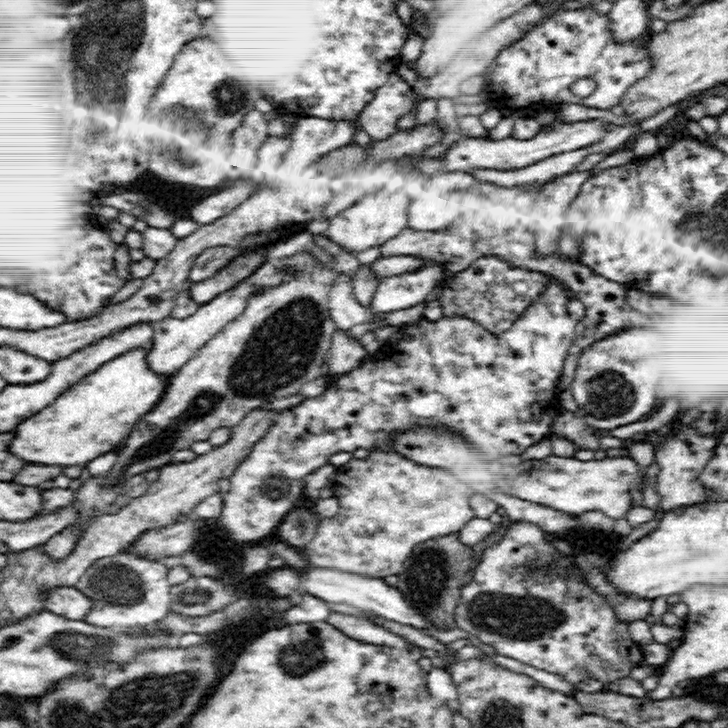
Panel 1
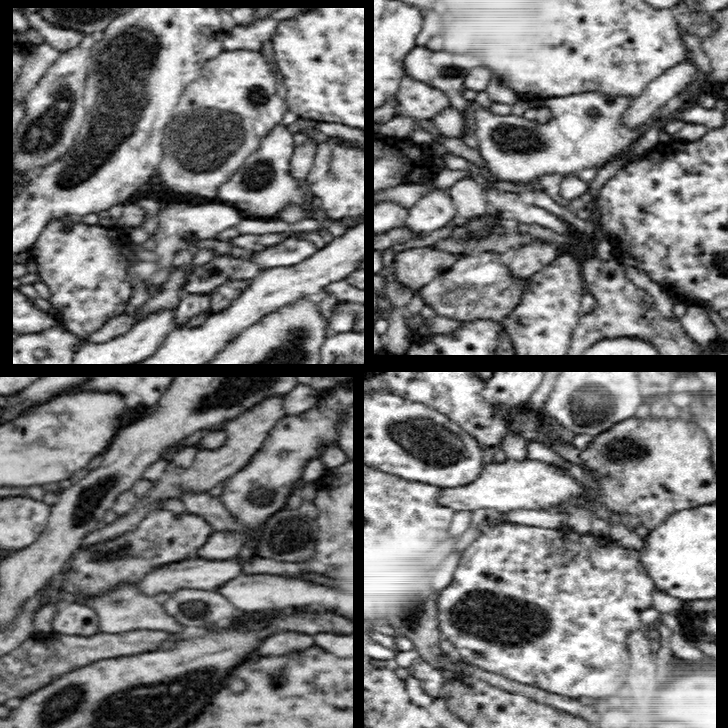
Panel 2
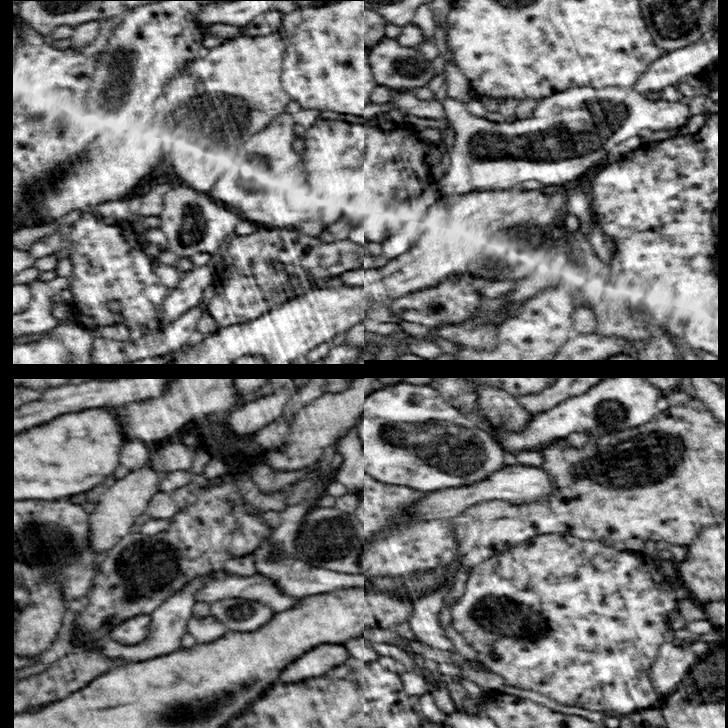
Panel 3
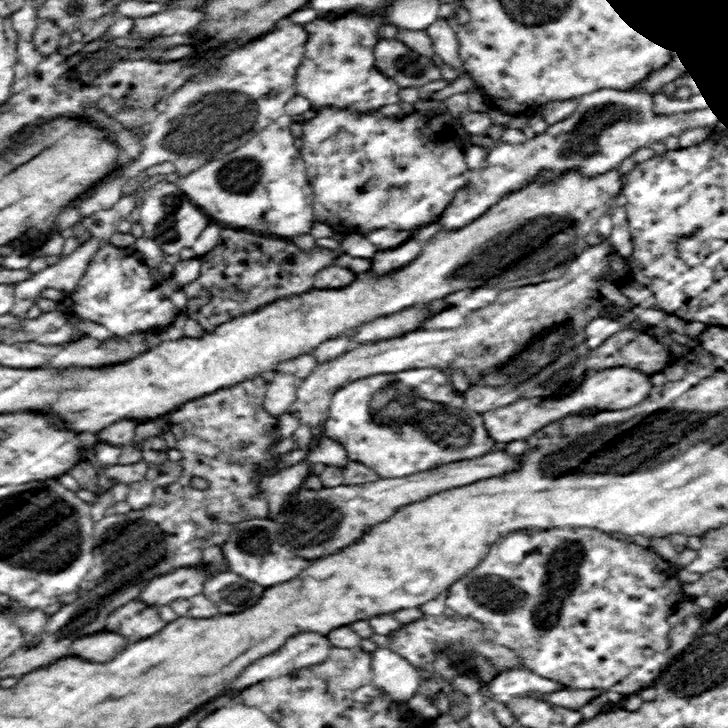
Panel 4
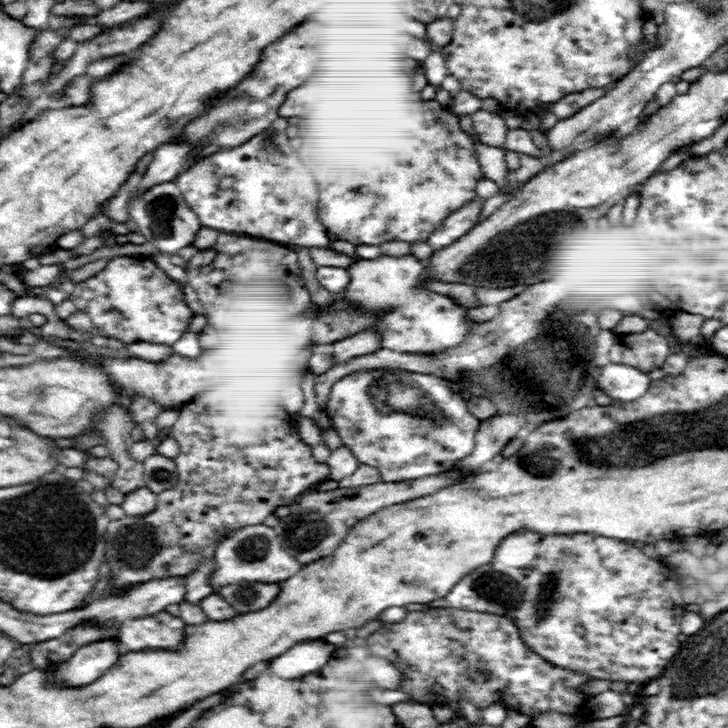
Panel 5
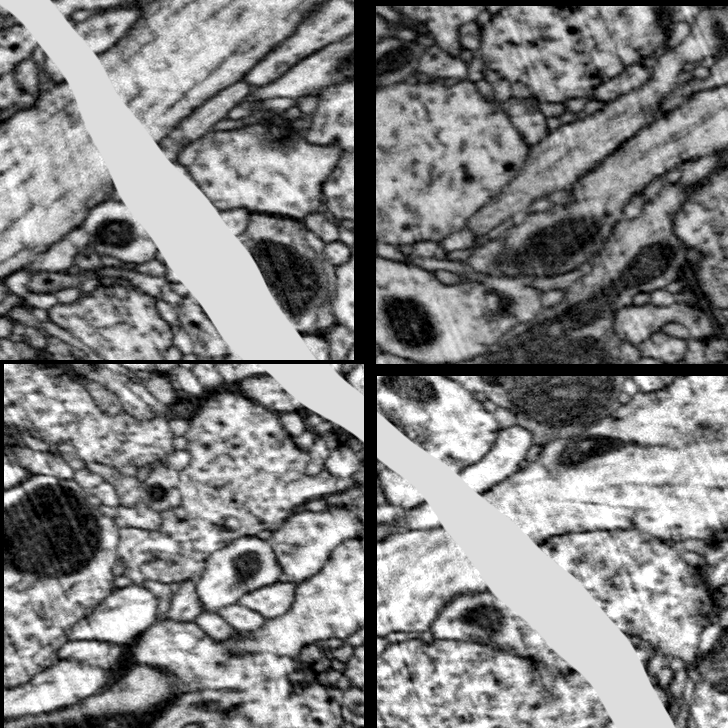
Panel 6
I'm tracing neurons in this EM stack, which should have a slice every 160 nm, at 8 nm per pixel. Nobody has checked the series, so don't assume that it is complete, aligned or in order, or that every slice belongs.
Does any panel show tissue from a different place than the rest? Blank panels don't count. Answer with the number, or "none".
none

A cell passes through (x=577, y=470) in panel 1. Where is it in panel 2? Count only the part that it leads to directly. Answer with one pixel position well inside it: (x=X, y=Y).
(x=510, y=485)

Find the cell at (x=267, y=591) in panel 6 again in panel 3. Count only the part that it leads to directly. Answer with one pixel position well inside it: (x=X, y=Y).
(x=238, y=614)

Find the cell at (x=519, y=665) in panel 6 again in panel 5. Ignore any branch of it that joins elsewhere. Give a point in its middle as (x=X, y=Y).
(x=443, y=653)

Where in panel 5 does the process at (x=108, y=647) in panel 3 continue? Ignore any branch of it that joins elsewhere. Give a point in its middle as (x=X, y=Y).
(x=91, y=661)

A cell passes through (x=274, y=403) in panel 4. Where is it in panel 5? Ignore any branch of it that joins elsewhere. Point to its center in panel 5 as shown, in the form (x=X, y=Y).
(x=291, y=398)

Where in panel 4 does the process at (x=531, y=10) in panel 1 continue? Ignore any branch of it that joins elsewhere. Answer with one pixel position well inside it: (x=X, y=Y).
(x=410, y=70)

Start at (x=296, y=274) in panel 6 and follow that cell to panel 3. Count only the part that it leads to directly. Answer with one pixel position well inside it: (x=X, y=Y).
(x=242, y=286)

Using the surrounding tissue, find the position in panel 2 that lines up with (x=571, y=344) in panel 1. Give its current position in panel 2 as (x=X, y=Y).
(x=574, y=332)

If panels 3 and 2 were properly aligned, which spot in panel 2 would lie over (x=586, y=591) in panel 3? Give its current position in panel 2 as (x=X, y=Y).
(x=569, y=583)

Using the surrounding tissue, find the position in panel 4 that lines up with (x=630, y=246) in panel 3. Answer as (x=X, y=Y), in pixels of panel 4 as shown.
(x=648, y=253)

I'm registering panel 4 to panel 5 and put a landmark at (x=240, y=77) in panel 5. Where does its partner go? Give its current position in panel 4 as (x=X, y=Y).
(x=240, y=77)

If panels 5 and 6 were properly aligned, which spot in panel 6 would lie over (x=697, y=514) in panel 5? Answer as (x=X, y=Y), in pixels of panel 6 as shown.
(x=727, y=510)

